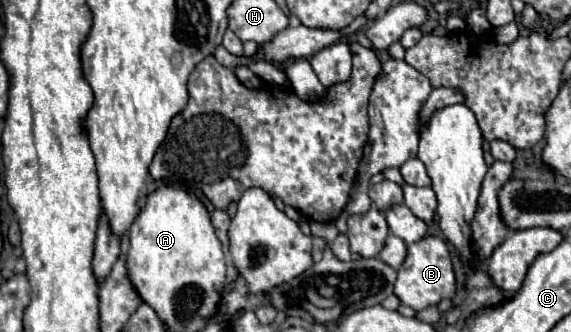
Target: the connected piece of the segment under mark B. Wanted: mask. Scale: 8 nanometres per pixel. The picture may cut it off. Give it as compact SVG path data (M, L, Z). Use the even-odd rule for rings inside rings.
M424 237L418 243L408 245L406 261L398 269L398 279L394 285L394 295L400 299L400 303L412 307L414 311L420 311L430 305L438 305L440 299L452 299L454 293L456 277L446 243L440 237Z

